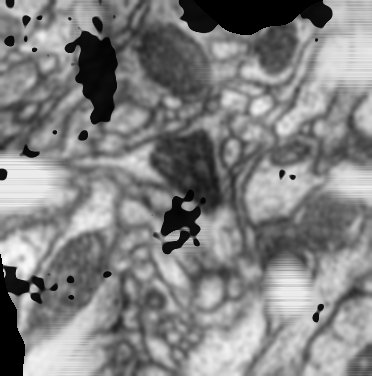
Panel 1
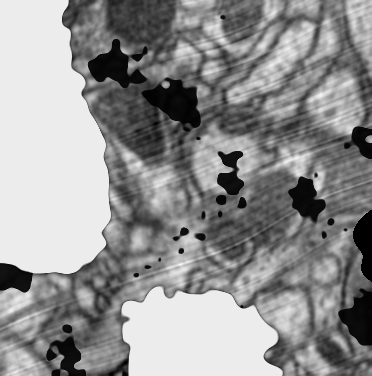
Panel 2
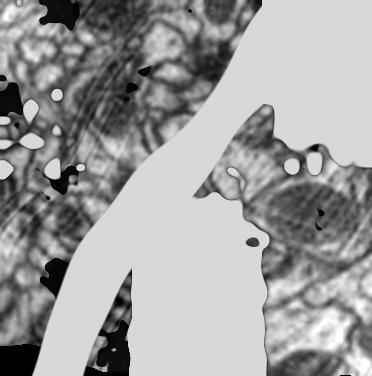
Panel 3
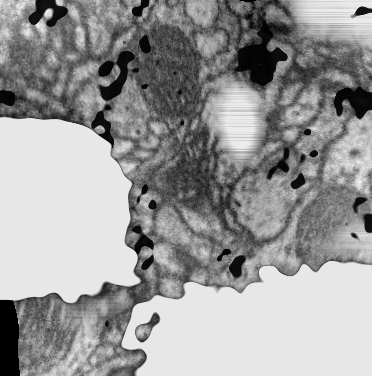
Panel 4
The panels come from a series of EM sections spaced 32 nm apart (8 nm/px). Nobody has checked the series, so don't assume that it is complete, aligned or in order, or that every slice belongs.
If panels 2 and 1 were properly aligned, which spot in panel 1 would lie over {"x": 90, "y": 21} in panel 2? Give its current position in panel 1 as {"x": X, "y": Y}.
{"x": 123, "y": 69}

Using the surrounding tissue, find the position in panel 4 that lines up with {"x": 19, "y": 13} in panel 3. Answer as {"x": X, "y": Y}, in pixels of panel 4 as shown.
{"x": 93, "y": 107}

